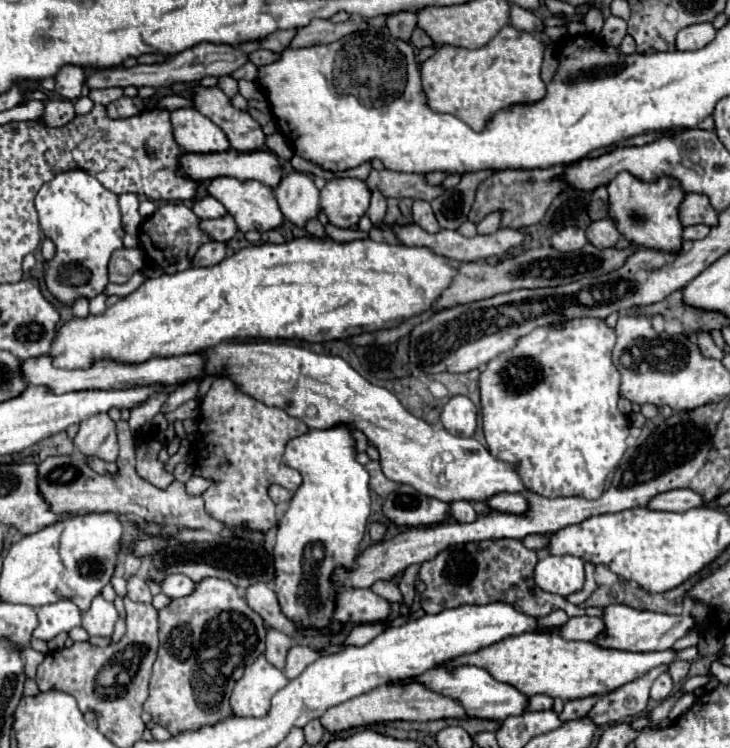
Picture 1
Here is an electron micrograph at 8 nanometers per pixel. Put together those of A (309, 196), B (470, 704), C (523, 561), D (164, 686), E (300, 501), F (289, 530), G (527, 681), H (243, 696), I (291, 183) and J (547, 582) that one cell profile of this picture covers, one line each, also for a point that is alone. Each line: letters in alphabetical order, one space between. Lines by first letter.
A I
B
C
D
E F
G
H
J

